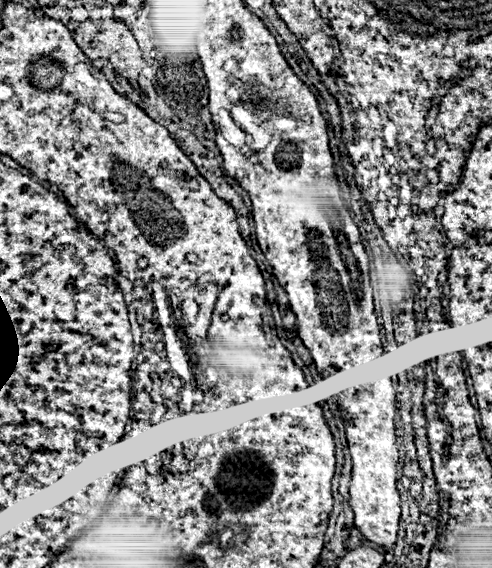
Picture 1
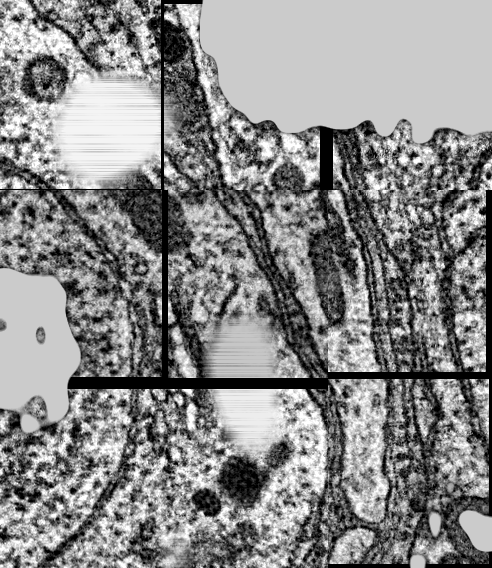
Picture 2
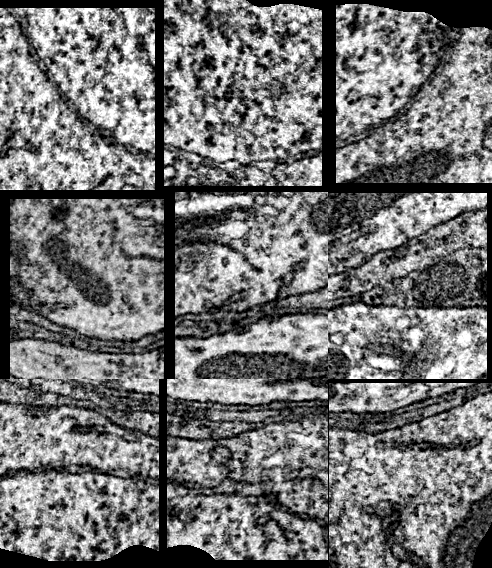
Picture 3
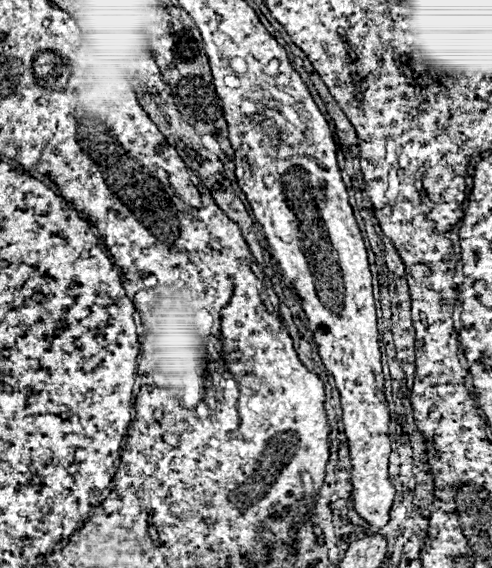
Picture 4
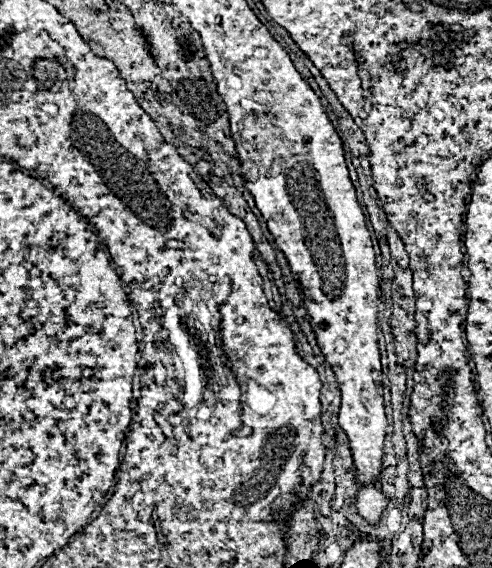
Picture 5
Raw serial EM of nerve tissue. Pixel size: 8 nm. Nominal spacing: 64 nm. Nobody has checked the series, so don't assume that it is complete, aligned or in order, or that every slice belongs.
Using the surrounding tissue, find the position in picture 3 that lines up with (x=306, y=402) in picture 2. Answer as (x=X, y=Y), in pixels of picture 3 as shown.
(x=137, y=327)

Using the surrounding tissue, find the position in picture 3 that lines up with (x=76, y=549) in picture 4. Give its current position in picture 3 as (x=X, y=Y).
(x=20, y=59)

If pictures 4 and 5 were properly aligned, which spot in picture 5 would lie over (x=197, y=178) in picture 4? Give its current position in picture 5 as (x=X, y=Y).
(x=194, y=174)

